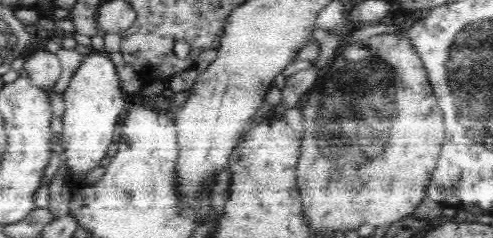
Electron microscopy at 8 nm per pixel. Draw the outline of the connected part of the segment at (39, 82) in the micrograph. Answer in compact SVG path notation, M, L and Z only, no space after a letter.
M46 49L35 51L25 58L23 69L24 74L29 76L37 86L44 87L45 91L49 93L61 74L61 65L57 55Z

